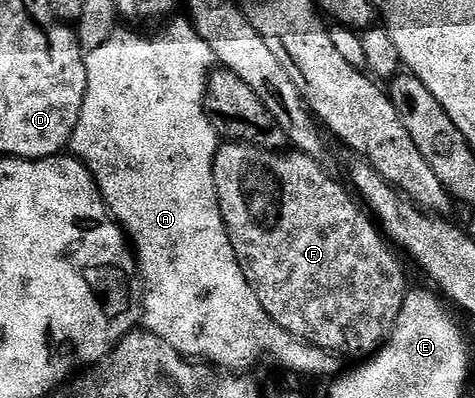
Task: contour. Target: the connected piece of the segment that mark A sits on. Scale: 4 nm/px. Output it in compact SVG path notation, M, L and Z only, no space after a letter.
M170 20L165 33L158 37L144 37L141 33L132 33L129 27L118 28L112 33L105 43L97 49L88 50L85 66L87 67L87 91L83 99L83 111L79 115L79 123L73 132L68 148L72 156L78 161L82 161L91 171L95 183L105 200L105 206L113 215L113 220L125 230L132 248L135 250L135 260L139 270L139 276L143 282L143 325L148 332L159 335L175 351L179 351L183 356L190 359L200 359L205 363L212 363L222 371L249 371L249 368L256 363L260 357L270 357L277 365L282 365L285 369L290 369L293 373L303 373L307 377L329 377L336 379L346 372L347 361L339 353L332 353L323 347L315 347L306 341L299 341L287 331L271 327L271 322L265 316L263 307L247 279L243 275L243 267L233 250L233 244L229 238L229 232L225 226L225 220L221 214L221 204L219 195L215 187L215 175L213 174L213 164L217 158L219 148L219 138L217 135L217 125L214 118L210 117L209 110L205 108L205 98L209 87L209 74L213 72L218 64L217 56L211 51L209 44L193 30L192 24L188 20Z

